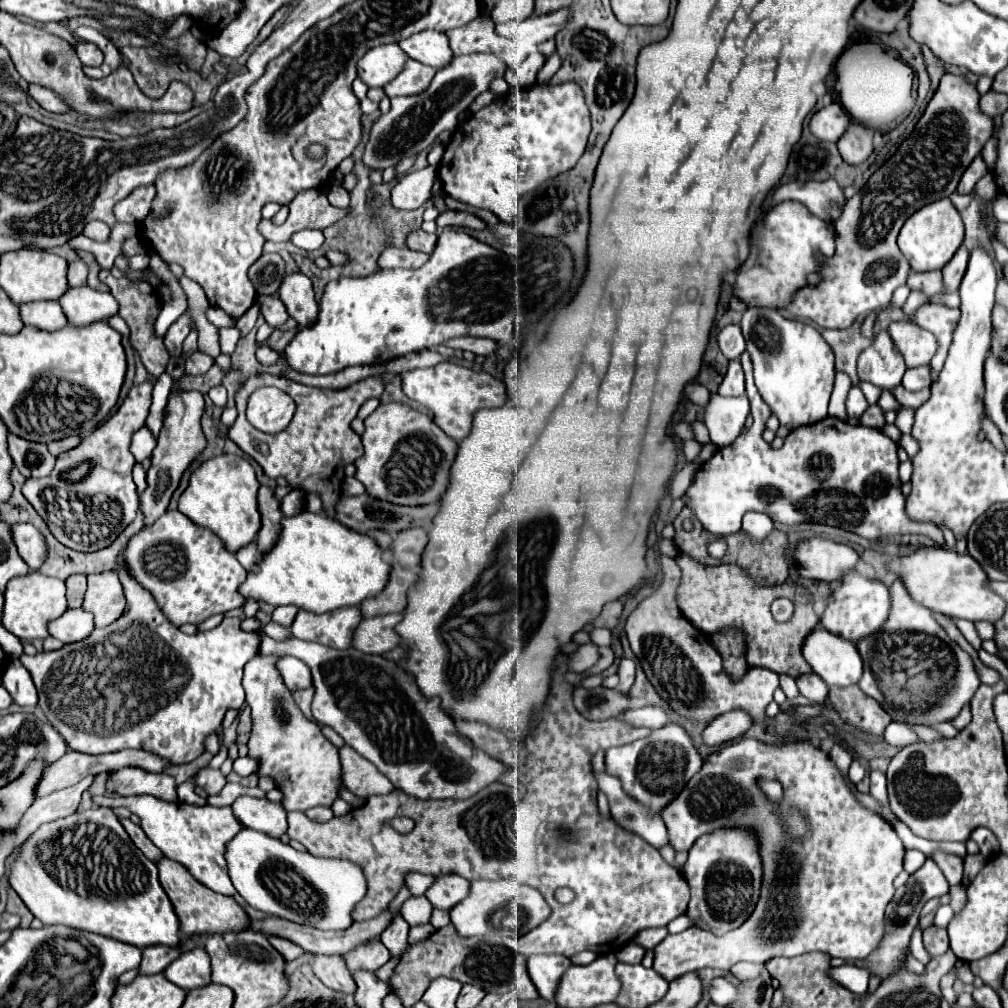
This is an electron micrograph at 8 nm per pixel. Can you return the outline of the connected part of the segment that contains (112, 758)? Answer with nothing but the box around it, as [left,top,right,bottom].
[36,748,172,796]

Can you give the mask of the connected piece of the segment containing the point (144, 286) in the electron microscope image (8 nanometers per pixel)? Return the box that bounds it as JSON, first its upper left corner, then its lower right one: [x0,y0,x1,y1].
[99,270,170,378]

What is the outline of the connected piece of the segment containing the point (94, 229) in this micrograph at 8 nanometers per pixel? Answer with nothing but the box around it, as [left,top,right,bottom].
[84,220,110,240]

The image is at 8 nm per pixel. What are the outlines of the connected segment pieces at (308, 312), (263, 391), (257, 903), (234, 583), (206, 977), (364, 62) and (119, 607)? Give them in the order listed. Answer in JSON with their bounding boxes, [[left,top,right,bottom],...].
[[278,272,318,328],[248,388,294,434],[224,828,366,930],[120,510,248,628],[164,946,212,992],[358,44,408,88],[82,570,126,628]]

